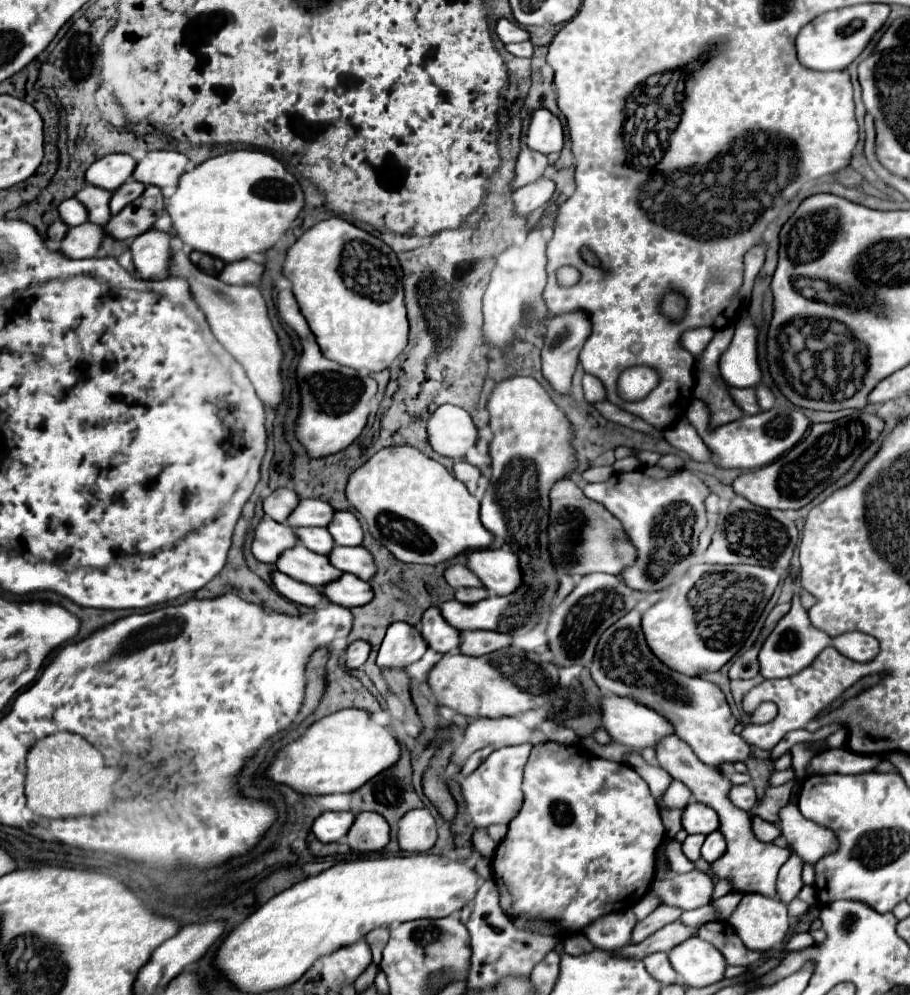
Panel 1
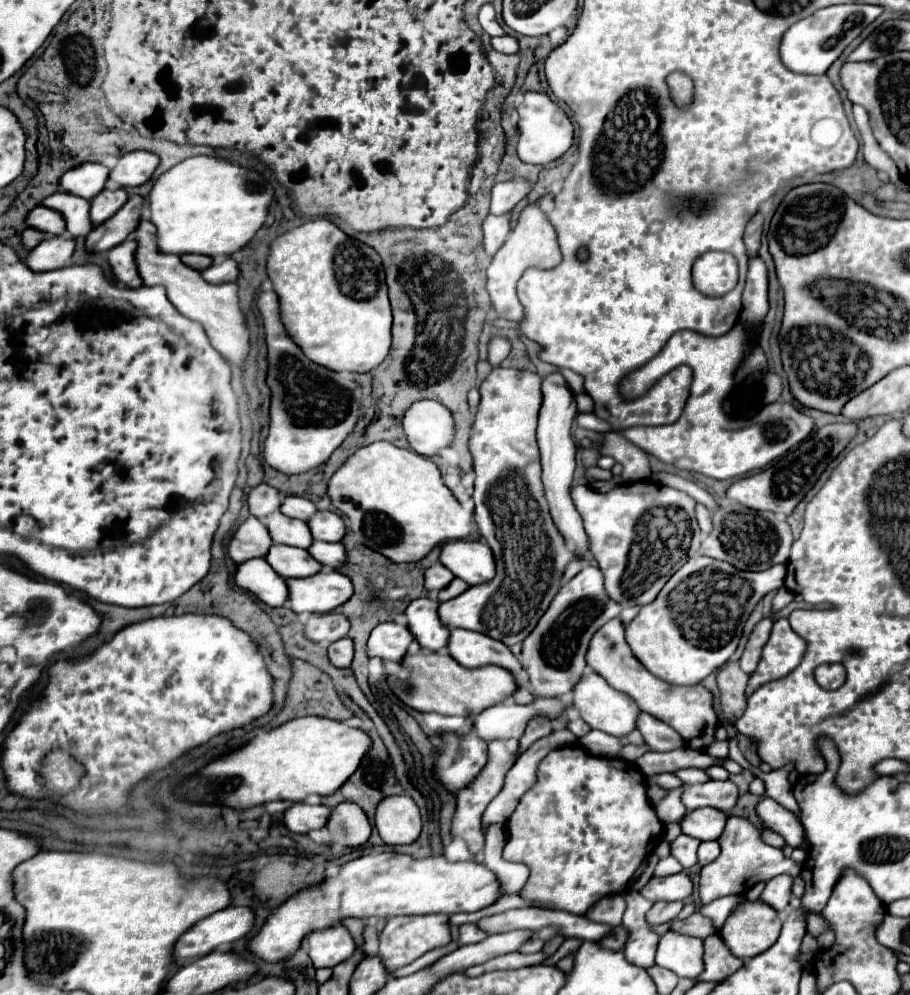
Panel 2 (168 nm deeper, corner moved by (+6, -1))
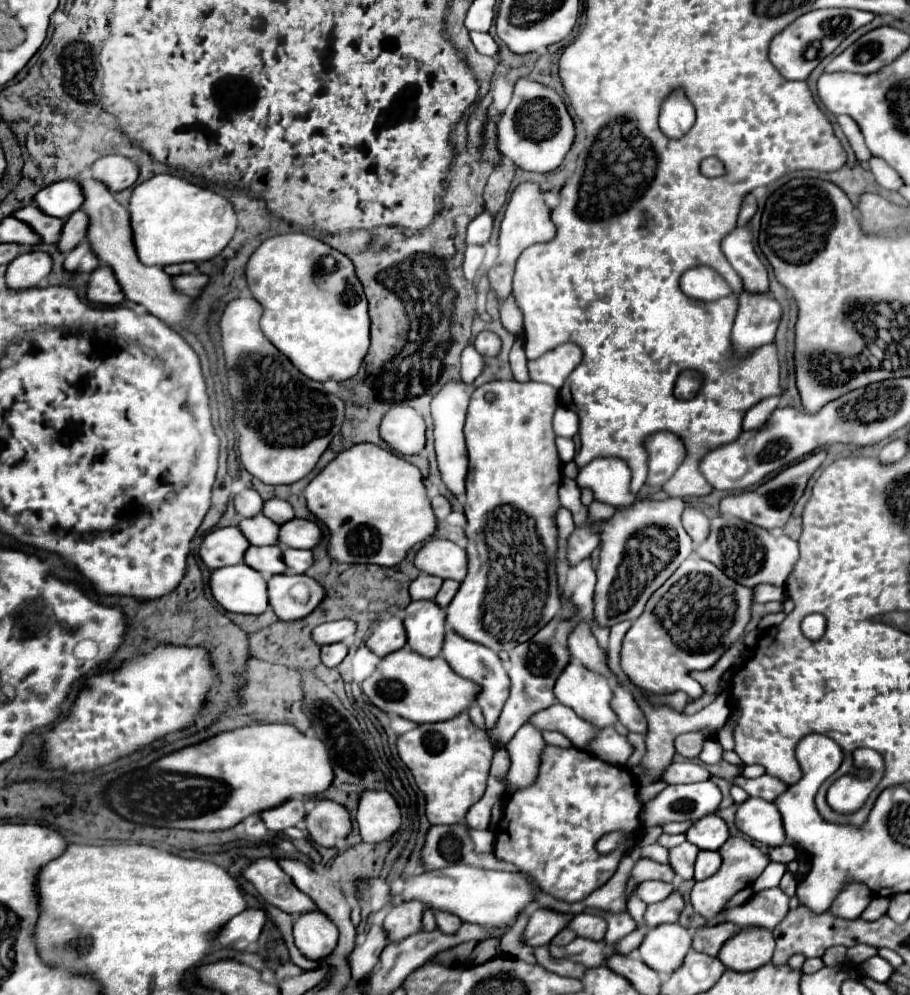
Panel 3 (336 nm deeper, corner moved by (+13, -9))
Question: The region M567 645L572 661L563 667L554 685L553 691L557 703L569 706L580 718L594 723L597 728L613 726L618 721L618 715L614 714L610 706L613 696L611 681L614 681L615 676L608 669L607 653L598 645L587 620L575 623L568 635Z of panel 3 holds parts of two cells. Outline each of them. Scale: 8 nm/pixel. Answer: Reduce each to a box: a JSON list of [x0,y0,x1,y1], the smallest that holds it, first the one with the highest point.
[[567,620,615,681],[554,661,618,729]]

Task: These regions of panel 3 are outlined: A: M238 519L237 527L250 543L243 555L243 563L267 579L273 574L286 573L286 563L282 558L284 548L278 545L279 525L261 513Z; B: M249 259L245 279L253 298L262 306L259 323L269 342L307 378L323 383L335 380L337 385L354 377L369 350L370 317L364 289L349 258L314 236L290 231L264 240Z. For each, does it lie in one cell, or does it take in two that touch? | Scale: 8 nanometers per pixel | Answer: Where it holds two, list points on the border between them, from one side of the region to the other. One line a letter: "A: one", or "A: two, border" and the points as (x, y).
A: two, border (250, 545), (264, 545), (277, 545)
B: one

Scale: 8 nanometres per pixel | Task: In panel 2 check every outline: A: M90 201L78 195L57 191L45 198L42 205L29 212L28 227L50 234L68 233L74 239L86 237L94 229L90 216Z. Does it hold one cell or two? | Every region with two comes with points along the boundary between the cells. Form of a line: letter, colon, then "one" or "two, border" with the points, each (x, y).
A: two, border (42, 205), (44, 204), (58, 211), (64, 219), (67, 231)

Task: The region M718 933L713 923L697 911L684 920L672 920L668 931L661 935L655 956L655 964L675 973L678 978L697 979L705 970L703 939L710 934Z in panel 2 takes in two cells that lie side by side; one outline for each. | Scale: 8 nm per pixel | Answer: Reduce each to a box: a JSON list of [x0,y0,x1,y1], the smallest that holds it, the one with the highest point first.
[[668,911,718,939],[655,930,705,979]]

